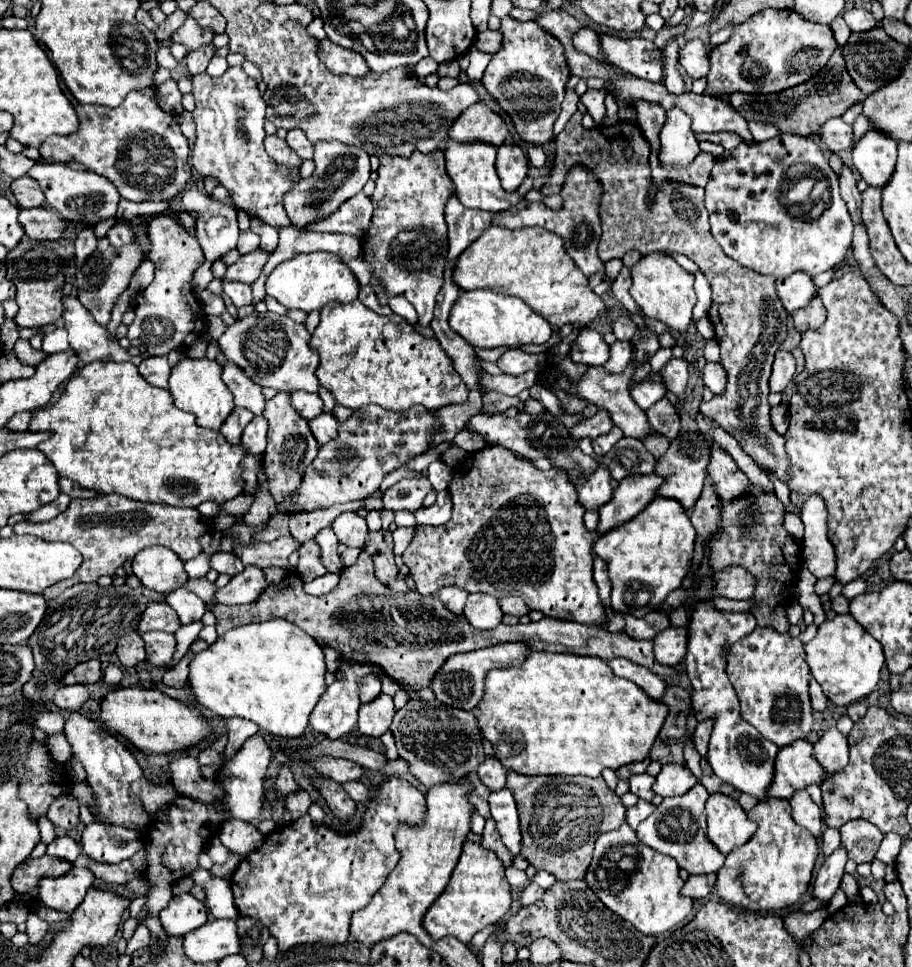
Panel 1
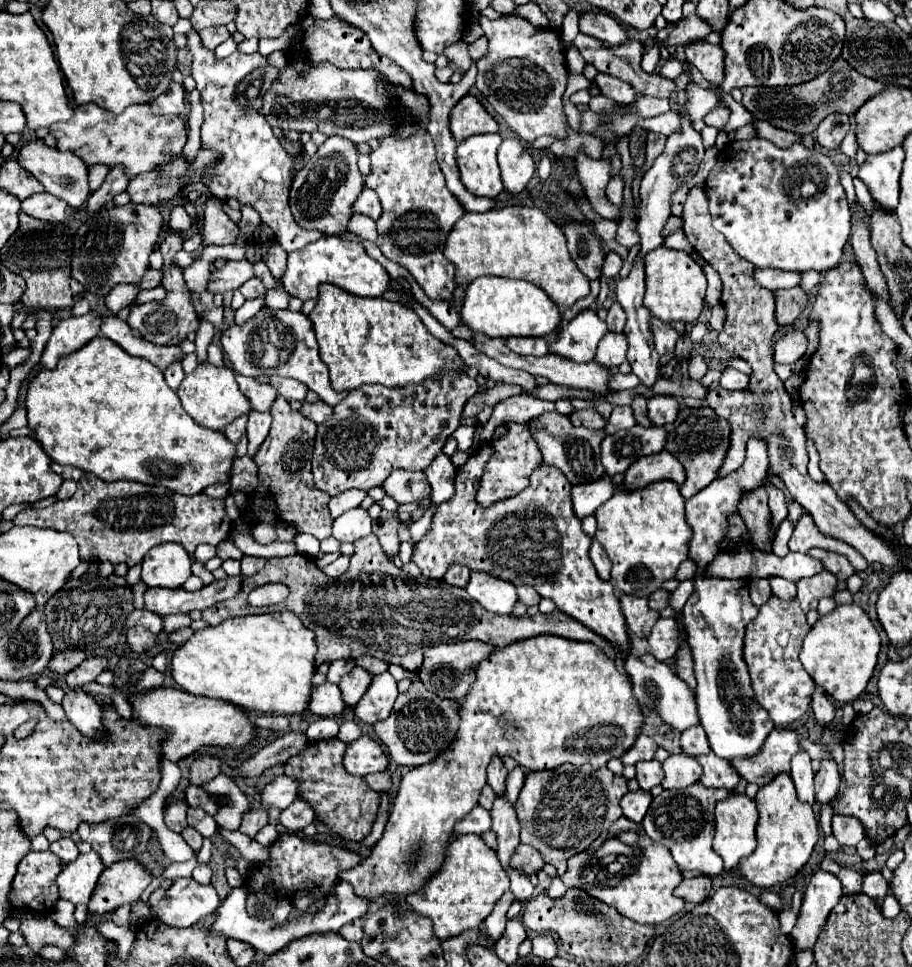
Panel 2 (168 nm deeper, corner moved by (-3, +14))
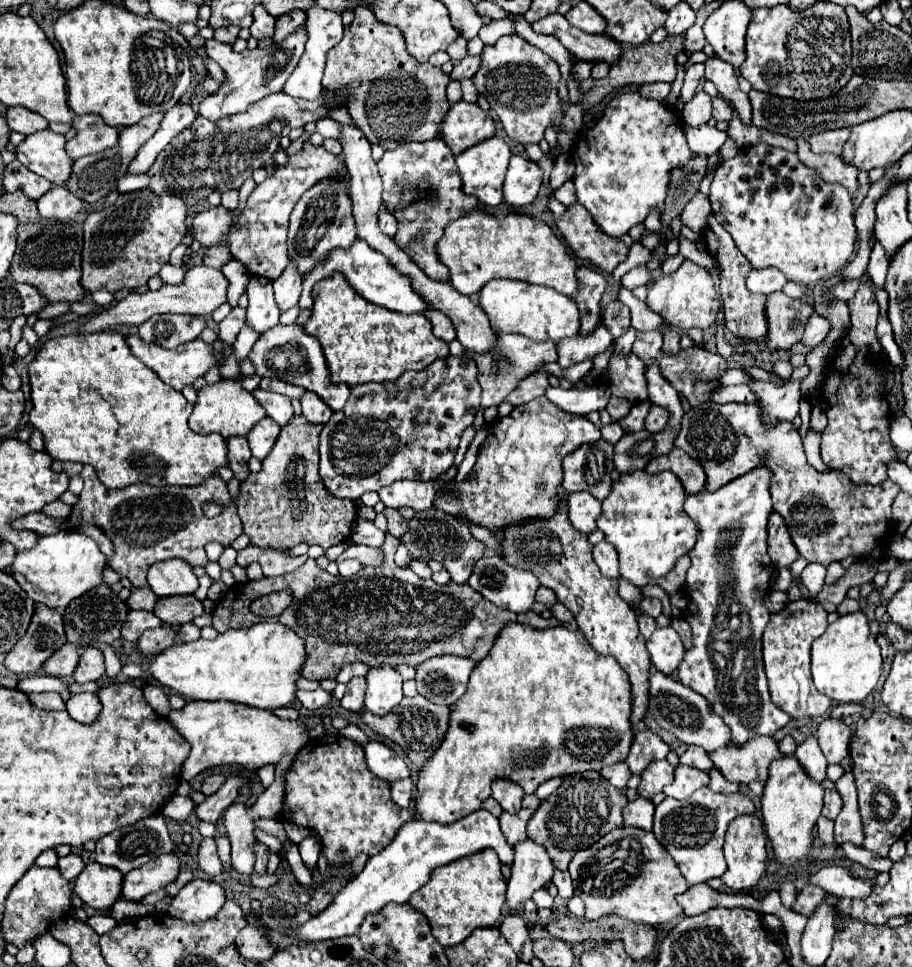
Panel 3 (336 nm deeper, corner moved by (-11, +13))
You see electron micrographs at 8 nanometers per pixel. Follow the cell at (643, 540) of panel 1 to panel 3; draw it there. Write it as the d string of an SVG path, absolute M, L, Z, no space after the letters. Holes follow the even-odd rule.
M634 471L614 481L612 493L602 503L598 529L606 535L606 541L614 545L620 557L620 577L636 587L654 585L694 547L696 525L684 515L684 499L684 487L672 473L646 475L646 471Z

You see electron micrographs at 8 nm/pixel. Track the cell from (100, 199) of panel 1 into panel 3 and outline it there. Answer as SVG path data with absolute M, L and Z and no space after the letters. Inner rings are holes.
M46 129L28 135L16 149L16 159L34 171L36 175L48 179L54 187L66 187L72 175L72 159L64 151L62 135Z

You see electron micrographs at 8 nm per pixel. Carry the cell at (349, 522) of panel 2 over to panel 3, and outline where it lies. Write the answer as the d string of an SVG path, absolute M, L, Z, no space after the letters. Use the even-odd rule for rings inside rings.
M358 517L352 525L350 539L354 543L362 543L368 547L380 547L380 543L384 543L384 531L380 531L372 521Z

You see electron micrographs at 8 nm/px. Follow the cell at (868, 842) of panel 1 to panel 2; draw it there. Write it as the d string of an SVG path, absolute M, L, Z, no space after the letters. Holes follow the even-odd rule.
M836 814L832 818L832 834L840 842L840 846L854 848L861 840L864 840L864 826L860 820Z

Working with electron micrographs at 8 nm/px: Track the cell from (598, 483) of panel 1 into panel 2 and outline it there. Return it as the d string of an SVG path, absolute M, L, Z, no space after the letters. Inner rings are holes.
M610 476L584 486L572 486L572 508L578 518L592 516L610 496L614 494L614 484Z

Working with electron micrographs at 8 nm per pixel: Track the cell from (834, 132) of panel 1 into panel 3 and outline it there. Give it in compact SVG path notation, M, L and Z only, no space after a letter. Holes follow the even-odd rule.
M848 127L824 131L824 133L818 133L818 135L810 137L810 147L812 147L814 153L834 153L834 155L840 155L848 135L850 135Z

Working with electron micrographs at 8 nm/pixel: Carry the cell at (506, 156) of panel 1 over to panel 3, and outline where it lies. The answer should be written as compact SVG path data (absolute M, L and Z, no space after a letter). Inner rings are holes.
M512 155L504 183L504 201L508 205L528 205L538 195L540 185L542 169L522 155Z

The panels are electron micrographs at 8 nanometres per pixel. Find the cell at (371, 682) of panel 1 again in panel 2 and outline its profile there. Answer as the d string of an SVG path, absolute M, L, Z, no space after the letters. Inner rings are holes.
M352 668L350 674L346 674L342 680L340 680L340 692L342 692L342 698L344 698L344 704L346 706L356 706L356 702L364 696L364 692L368 690L372 682L372 674L368 674L364 668Z

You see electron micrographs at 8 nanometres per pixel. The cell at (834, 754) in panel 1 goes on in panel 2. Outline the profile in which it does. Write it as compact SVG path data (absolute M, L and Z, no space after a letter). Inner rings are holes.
M822 760L822 768L814 778L814 786L816 786L816 804L822 806L834 800L834 796L838 794L838 786L840 786L838 768L834 760Z

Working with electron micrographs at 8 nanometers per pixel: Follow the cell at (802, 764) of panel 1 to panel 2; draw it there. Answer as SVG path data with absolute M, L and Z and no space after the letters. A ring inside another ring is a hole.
M774 728L756 758L740 758L740 762L730 764L746 782L766 786L778 772L790 772L790 758L802 750L798 744L800 738L802 736L792 730Z

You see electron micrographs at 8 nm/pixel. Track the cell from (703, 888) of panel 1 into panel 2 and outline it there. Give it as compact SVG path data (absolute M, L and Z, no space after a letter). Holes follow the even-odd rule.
M700 876L700 878L688 878L682 880L680 886L674 890L674 894L686 902L692 904L700 904L708 898L710 894L710 878L708 876Z

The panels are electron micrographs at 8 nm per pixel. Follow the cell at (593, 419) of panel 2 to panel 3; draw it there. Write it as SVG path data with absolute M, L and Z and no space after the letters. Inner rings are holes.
M546 397L532 399L520 407L514 407L508 417L494 421L494 439L488 439L478 453L474 473L470 481L456 483L460 493L454 501L452 493L438 493L434 505L444 511L458 515L460 511L474 523L498 529L508 523L520 523L530 517L548 517L556 511L562 497L560 483L562 471L560 461L584 443L600 439L600 429L584 419L560 411Z

